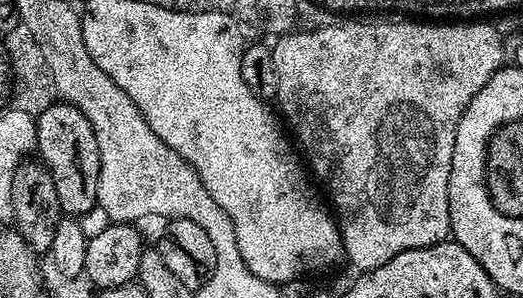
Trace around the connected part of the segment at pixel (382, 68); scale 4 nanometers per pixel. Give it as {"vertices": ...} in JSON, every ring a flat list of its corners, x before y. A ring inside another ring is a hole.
{"vertices":[[339,19,333,27,282,34,276,40,279,42,270,46,270,51,273,55,273,67,277,71,277,91,274,100,279,101,278,112,282,114,285,121,287,116,286,124,289,129,291,124,290,132,293,137,295,132,294,140,297,145,299,140,298,148,310,172,312,174,315,172,327,188,326,200,337,218,346,260,348,262,351,260,355,271,366,271,389,263,389,259,393,259,401,251,429,247,451,237,449,175,453,167,453,143,457,139,457,123,461,123,461,115,473,99,473,95,477,95,477,91,485,87,485,83,498,69,504,68,505,60,503,61,502,35,493,26,486,25,488,22,483,19,468,19,458,23,435,23,439,25,430,25,427,21,355,20,359,19]]}

